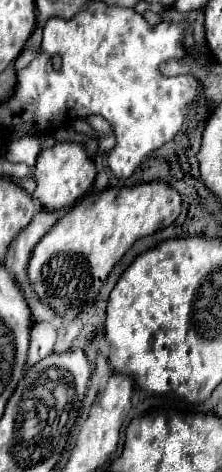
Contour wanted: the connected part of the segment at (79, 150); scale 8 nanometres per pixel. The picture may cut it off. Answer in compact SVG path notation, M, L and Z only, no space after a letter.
M55 143L53 147L43 149L37 157L37 165L35 165L37 189L33 197L49 211L71 207L85 193L89 193L89 189L93 187L95 175L97 175L97 169L89 159L87 151L79 143Z

